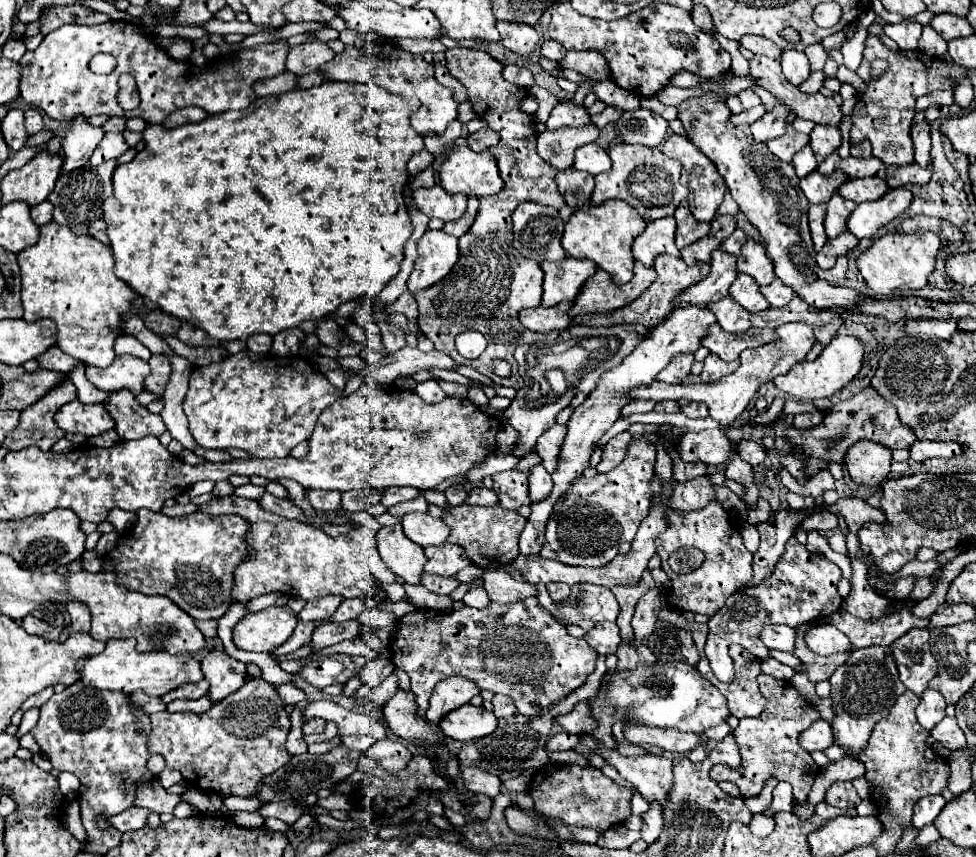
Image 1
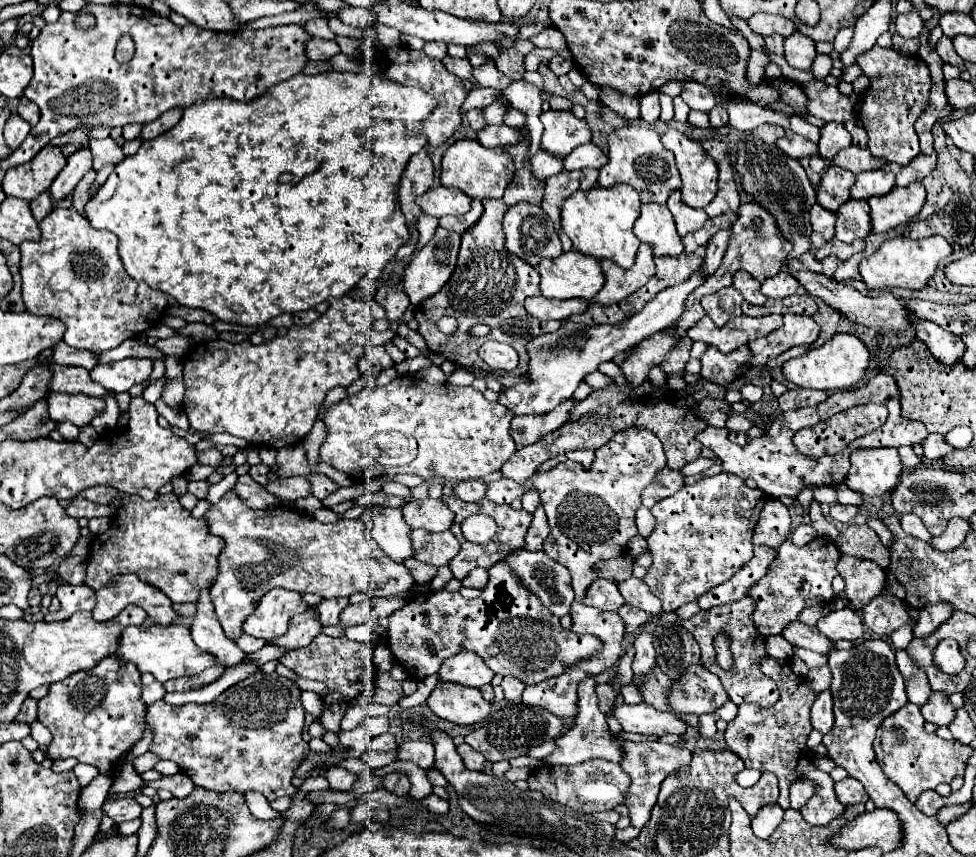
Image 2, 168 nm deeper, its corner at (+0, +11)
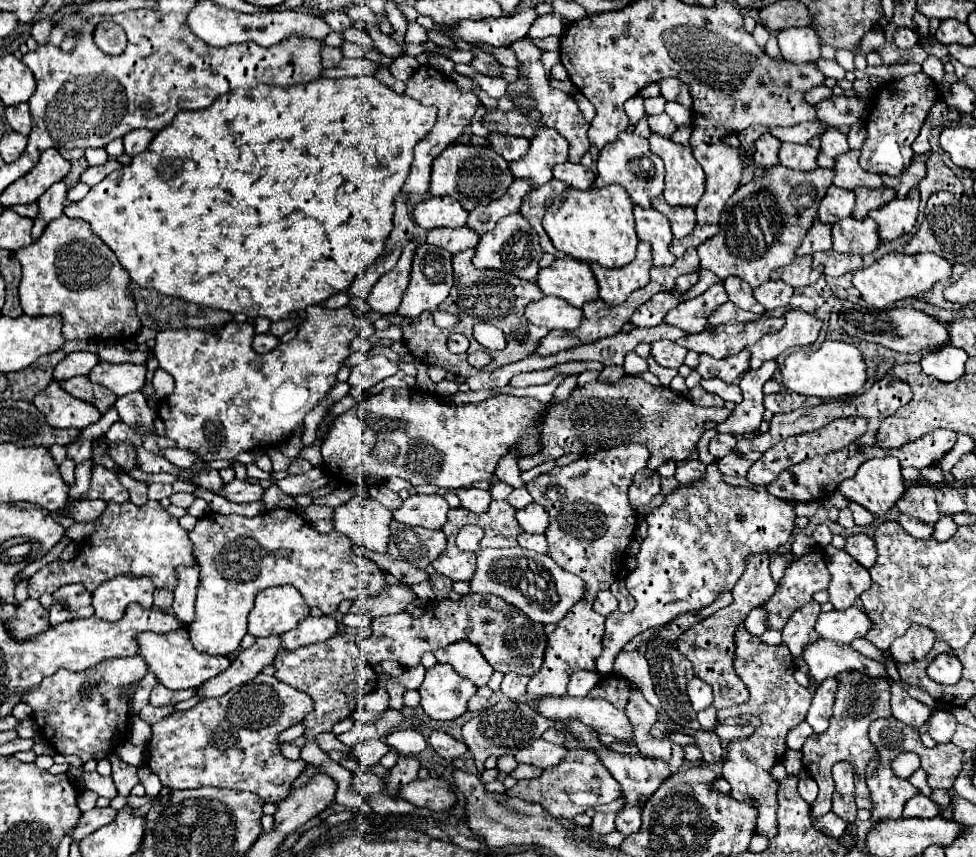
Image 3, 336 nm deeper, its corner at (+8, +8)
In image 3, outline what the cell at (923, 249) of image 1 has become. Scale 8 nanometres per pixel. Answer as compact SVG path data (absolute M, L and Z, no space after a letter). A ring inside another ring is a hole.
M890 252L884 258L876 260L870 268L864 268L864 270L854 272L852 284L858 288L858 292L862 294L864 302L868 302L870 306L874 306L878 310L888 310L898 300L922 296L936 282L948 280L950 276L952 276L952 266L944 258L940 258L938 254L916 254L916 256L908 256L908 254Z

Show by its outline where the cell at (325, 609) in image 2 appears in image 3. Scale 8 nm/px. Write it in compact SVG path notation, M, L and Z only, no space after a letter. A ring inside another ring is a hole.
M308 616L306 622L302 622L298 626L298 630L290 630L290 632L280 634L282 650L296 650L302 646L318 644L318 642L332 638L334 634L336 634L336 620L334 618L330 618L330 616L320 616L320 618Z

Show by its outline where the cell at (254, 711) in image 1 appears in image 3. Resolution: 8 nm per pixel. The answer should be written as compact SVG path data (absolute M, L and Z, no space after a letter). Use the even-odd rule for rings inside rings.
M258 674L254 680L230 690L220 698L212 698L212 702L198 702L194 708L184 712L174 712L168 718L156 722L152 726L152 740L148 744L148 766L162 780L162 786L170 790L180 788L232 788L232 790L248 790L256 792L264 802L278 804L290 792L292 782L302 774L306 764L302 760L288 760L282 756L276 738L286 728L304 720L310 714L314 702L308 694L276 680L274 676Z

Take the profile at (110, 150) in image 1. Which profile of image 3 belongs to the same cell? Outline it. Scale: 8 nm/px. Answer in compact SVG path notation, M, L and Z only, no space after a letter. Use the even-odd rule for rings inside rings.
M108 160L108 162L102 164L102 166L90 166L88 170L84 170L84 172L80 174L80 182L88 184L88 186L96 186L96 184L102 182L110 172L118 170L120 166L122 166L122 164L116 162L116 160Z

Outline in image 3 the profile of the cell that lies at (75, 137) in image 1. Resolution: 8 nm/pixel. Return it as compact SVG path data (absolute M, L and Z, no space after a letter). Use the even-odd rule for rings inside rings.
M58 182L58 184L54 184L52 188L48 188L40 196L40 200L38 200L40 212L38 212L38 216L34 220L34 228L32 228L32 240L34 242L38 242L38 238L42 236L44 228L52 220L56 220L56 218L62 216L62 208L64 208L64 202L66 202L66 192L68 192L66 184L64 182Z

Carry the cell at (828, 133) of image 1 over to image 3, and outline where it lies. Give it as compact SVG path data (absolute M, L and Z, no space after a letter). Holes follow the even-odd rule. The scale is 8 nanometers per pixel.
M836 128L828 130L828 134L824 134L822 138L822 148L818 154L818 166L820 168L834 168L836 156L848 152L848 142L846 142L846 134L838 132Z

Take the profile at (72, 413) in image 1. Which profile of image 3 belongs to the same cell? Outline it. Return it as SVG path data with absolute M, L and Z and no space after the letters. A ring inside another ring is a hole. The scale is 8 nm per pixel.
M52 380L32 402L46 414L48 424L54 428L86 428L102 416L92 404L68 394L56 380Z

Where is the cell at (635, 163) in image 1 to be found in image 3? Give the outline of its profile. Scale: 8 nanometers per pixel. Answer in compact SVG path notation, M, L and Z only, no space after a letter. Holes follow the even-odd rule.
M620 132L614 142L604 146L600 150L600 156L596 160L596 186L608 186L608 184L620 184L630 194L632 202L636 206L650 206L652 196L660 196L664 190L664 166L660 158L650 150L650 144L646 138L636 136L634 132Z

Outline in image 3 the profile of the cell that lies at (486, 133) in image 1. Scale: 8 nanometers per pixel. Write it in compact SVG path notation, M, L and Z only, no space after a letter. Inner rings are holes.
M490 134L488 136L492 150L496 150L504 160L514 162L526 156L530 142L524 138L516 138L516 136L508 136L508 134Z

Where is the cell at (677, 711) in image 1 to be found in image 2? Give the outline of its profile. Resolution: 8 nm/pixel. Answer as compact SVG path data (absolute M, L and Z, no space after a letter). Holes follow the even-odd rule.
M690 665L668 689L666 701L674 713L700 717L718 711L728 701L728 693L714 673L702 665Z

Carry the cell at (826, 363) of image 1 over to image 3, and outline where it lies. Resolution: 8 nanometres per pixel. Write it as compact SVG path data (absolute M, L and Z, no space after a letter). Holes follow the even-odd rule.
M824 340L822 348L818 350L798 350L792 352L784 366L782 366L782 384L804 396L818 396L822 400L840 400L854 396L862 390L866 384L866 362L860 354L860 350L854 344L848 342L834 342L834 340Z

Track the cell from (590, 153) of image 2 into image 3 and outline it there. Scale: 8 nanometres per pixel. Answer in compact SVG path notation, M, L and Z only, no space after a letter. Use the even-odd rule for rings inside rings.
M572 162L556 164L554 178L562 180L568 188L574 188L574 190L586 190L594 184L594 172L582 164L572 164Z

